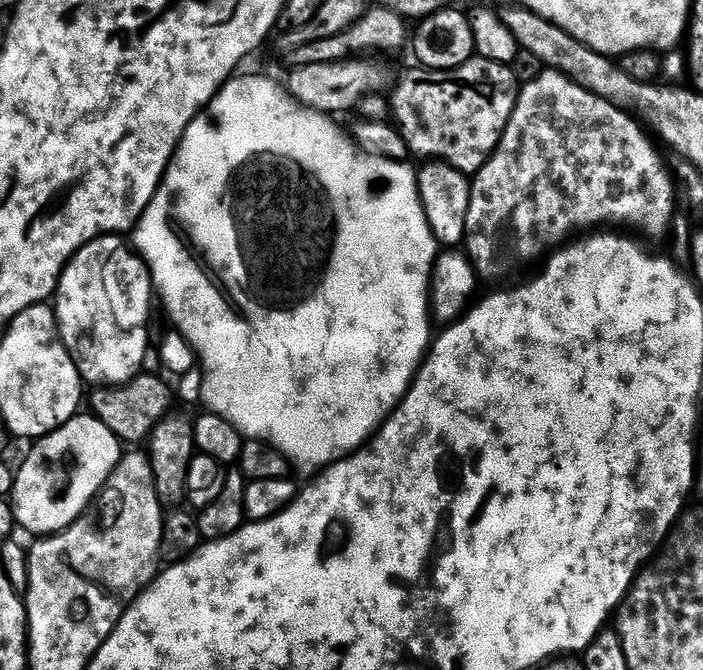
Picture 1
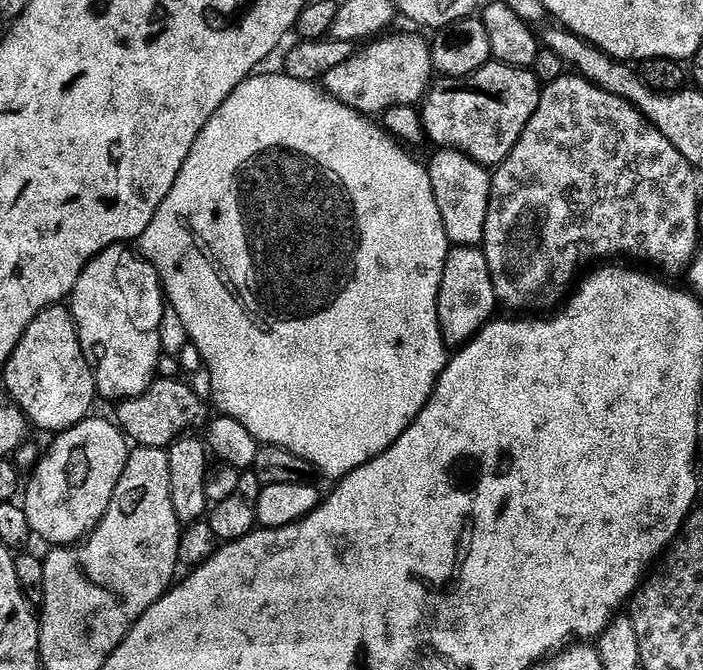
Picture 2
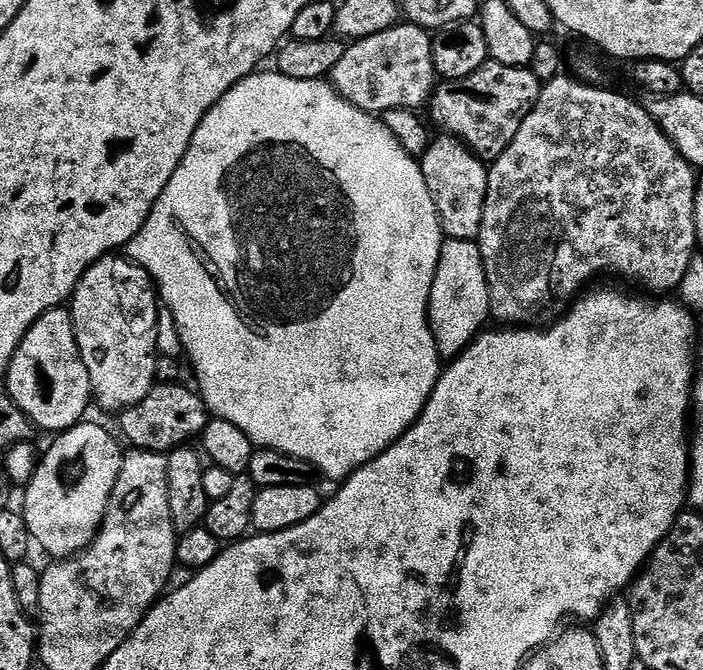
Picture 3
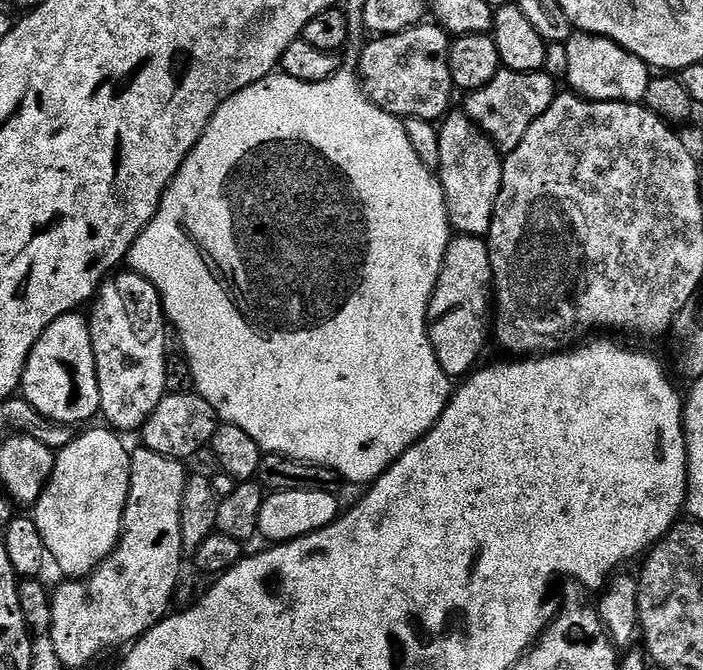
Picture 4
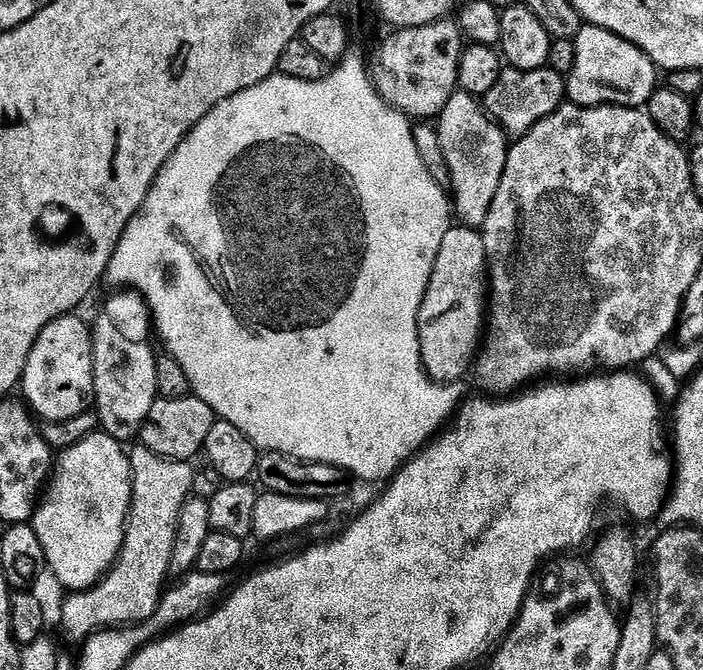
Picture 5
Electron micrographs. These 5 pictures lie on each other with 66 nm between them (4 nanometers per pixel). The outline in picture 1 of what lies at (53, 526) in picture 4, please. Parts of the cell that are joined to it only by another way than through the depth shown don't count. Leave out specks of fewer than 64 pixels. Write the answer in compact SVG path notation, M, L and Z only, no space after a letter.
M77 414L70 422L54 430L49 436L41 436L32 445L32 453L26 458L26 466L15 469L15 484L10 495L16 522L21 529L33 532L33 537L43 538L56 532L64 532L75 520L89 511L88 503L95 501L104 491L104 485L114 474L122 459L122 441L102 421L91 414Z

